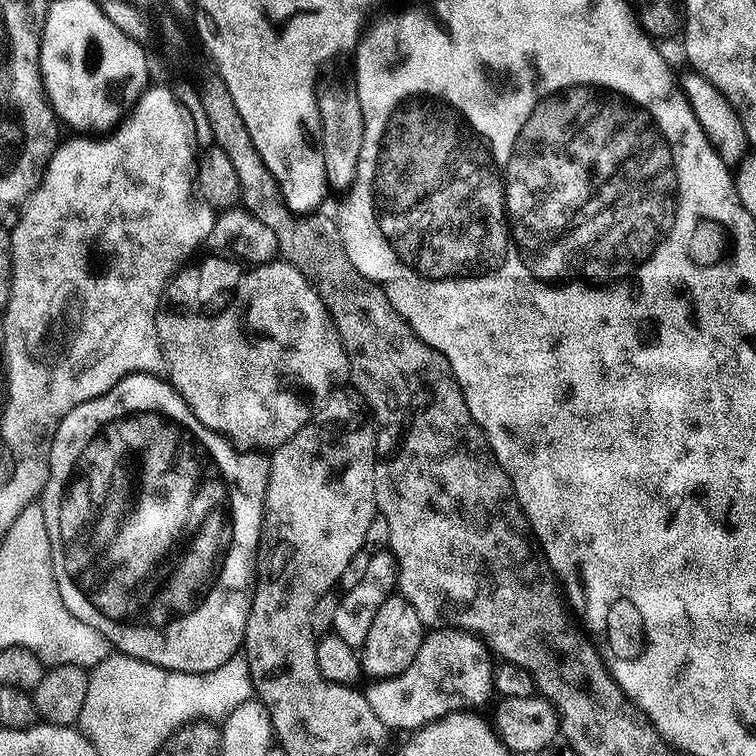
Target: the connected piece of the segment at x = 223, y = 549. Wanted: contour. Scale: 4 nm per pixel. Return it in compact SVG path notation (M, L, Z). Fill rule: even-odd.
M137 374L119 380L106 394L82 406L74 406L58 426L50 450L50 474L44 487L42 507L46 518L46 534L52 539L52 573L66 602L66 610L86 626L94 626L108 639L117 653L145 660L159 668L175 672L209 672L218 670L241 651L244 631L252 605L252 589L256 579L256 554L264 527L264 491L268 485L268 460L256 450L237 450L222 436L204 428L188 411L188 404L177 394L167 379L152 374Z

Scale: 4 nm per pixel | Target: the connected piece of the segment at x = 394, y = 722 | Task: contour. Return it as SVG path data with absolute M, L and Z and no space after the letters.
M460 628L429 631L422 646L418 646L418 654L414 654L414 662L402 674L369 683L366 695L370 710L378 714L385 728L401 728L404 734L411 734L451 712L475 709L475 704L484 704L494 696L492 660L494 656L488 645L471 632Z

